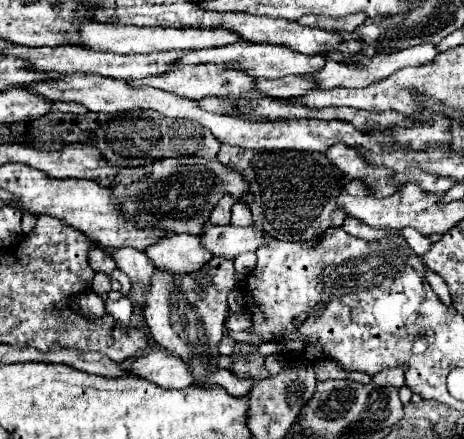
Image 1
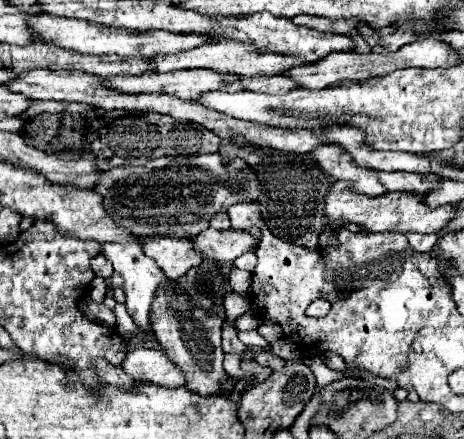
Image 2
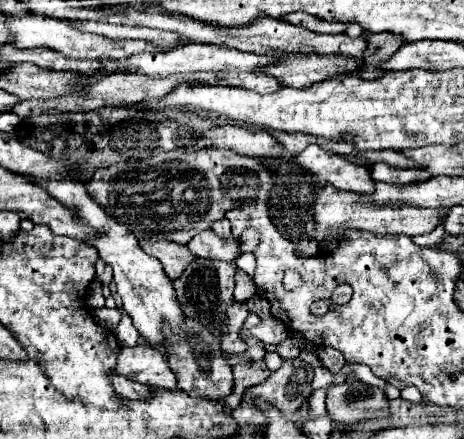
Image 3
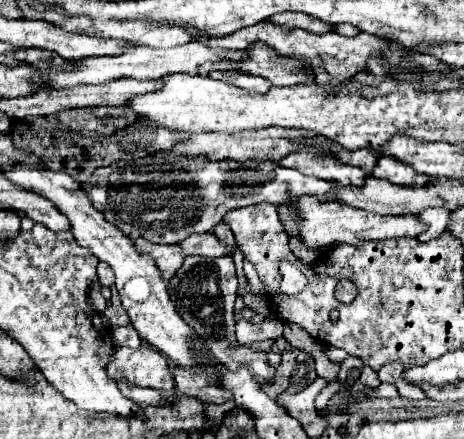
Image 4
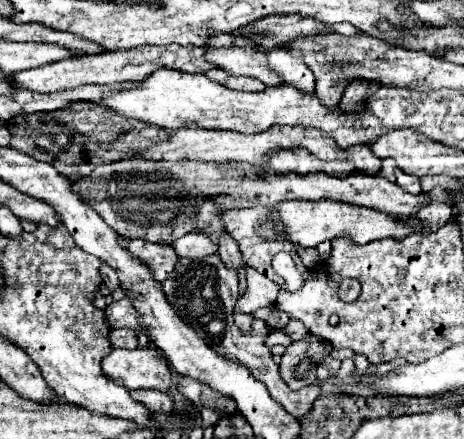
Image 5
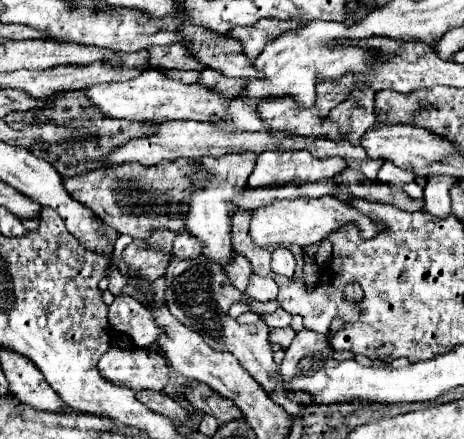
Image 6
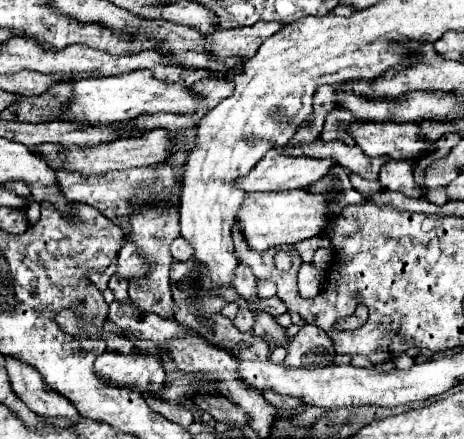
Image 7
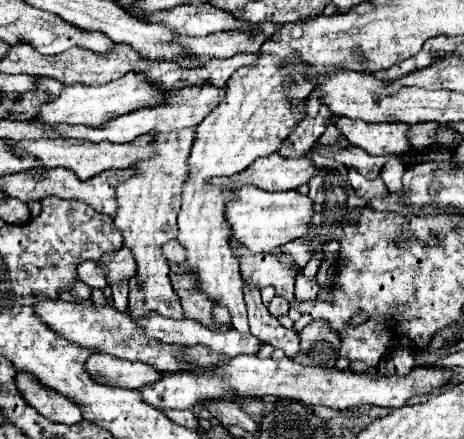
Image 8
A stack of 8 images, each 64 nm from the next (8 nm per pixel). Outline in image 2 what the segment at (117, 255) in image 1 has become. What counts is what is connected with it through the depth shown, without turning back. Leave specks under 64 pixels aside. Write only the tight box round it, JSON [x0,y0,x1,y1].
[102,236,166,330]

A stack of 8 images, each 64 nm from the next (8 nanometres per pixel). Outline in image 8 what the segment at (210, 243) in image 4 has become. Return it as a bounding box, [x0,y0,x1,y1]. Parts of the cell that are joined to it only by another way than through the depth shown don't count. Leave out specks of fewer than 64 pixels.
[162,240,184,264]

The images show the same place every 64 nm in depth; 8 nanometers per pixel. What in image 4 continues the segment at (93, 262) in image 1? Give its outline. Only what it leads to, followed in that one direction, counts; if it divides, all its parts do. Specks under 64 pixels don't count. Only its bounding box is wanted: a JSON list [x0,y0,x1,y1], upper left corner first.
[98,262,114,288]

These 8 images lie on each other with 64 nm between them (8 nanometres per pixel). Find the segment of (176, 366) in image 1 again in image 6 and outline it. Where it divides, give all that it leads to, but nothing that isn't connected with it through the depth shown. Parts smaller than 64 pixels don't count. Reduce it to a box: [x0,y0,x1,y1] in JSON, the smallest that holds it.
[98,348,168,390]

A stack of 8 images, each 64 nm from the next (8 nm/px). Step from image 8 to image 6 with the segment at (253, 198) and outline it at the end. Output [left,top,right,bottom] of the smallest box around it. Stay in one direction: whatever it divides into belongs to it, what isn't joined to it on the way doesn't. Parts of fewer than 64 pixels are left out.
[250,196,380,248]

